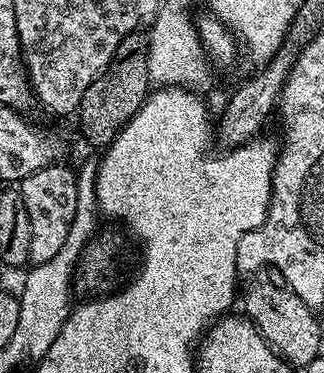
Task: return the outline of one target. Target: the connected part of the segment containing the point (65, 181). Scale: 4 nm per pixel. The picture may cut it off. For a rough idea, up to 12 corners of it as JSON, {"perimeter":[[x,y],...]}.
{"perimeter":[[53,163],[18,185],[30,215],[28,259],[66,243],[78,203],[76,173]]}

